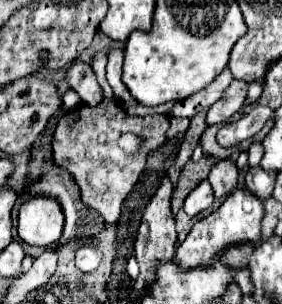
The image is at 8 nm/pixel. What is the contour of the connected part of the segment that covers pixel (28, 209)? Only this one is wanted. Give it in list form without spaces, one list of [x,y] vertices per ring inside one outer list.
[[[33,197],[21,205],[19,237],[29,245],[47,247],[61,237],[63,211],[57,201],[47,197]]]

